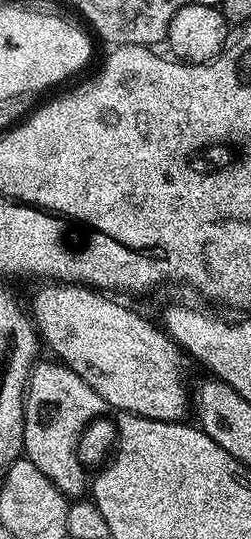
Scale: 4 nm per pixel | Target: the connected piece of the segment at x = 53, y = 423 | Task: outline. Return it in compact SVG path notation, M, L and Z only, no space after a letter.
M39 362L30 372L22 412L22 450L25 458L32 460L36 469L40 469L40 473L44 473L44 477L56 487L60 494L78 501L85 496L82 494L85 491L87 494L88 491L88 475L86 479L88 471L77 455L78 442L81 441L85 428L94 420L103 418L107 414L108 408L100 397L100 393L96 393L96 389L92 389L92 385L88 385L88 381L84 381L76 373L72 373L72 369L61 362L53 362Z

